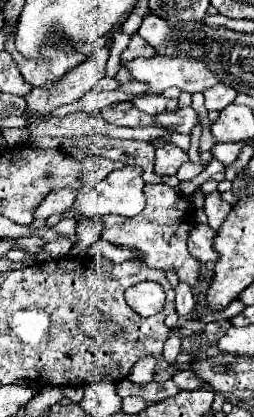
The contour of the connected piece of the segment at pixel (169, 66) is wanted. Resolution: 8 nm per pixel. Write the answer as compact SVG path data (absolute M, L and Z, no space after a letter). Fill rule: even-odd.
M138 57L126 61L122 67L130 71L134 81L148 83L150 93L162 93L168 87L180 87L188 93L202 93L218 83L204 63L186 57Z

